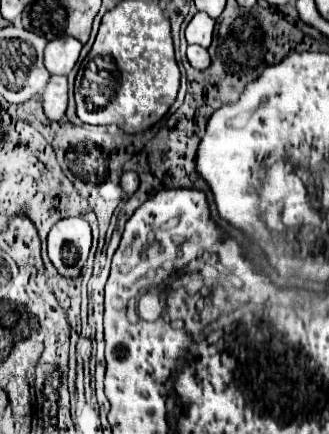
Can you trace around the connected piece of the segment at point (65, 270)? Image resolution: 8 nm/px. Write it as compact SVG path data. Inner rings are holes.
M80 217L62 219L52 227L48 235L48 257L64 279L74 281L82 275L90 241L90 225Z

